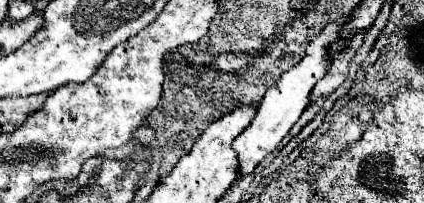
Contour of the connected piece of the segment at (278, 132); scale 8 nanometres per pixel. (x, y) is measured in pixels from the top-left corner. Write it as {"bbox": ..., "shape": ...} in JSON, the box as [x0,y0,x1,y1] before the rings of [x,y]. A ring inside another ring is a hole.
{"bbox":[232,16,348,178],"shape":[[[342,16],[340,20],[336,20],[334,24],[328,24],[318,38],[314,38],[306,50],[306,56],[302,58],[302,62],[298,62],[294,68],[286,70],[280,80],[270,86],[256,110],[256,116],[254,120],[250,122],[250,126],[234,138],[234,144],[232,148],[236,150],[238,154],[238,164],[242,164],[242,168],[238,168],[238,178],[250,174],[278,144],[280,140],[290,132],[290,128],[298,122],[300,114],[308,108],[308,94],[310,90],[314,88],[314,84],[326,74],[328,66],[330,66],[330,58],[328,58],[328,52],[326,48],[338,40],[338,34],[340,34],[340,26],[348,20],[348,16]]]}

